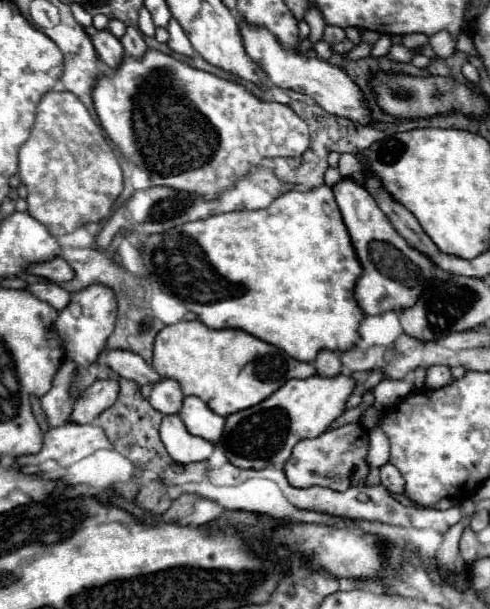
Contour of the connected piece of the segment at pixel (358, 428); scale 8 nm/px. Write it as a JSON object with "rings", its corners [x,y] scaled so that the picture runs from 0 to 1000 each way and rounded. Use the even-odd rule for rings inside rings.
{"rings":[[[704,696],[696,703],[667,706],[647,719],[622,719],[602,729],[598,745],[582,762],[586,788],[602,801],[663,798],[700,808],[712,798],[737,795],[745,778],[753,775],[753,765],[745,759],[749,736],[753,736],[753,719],[737,696]]]}

